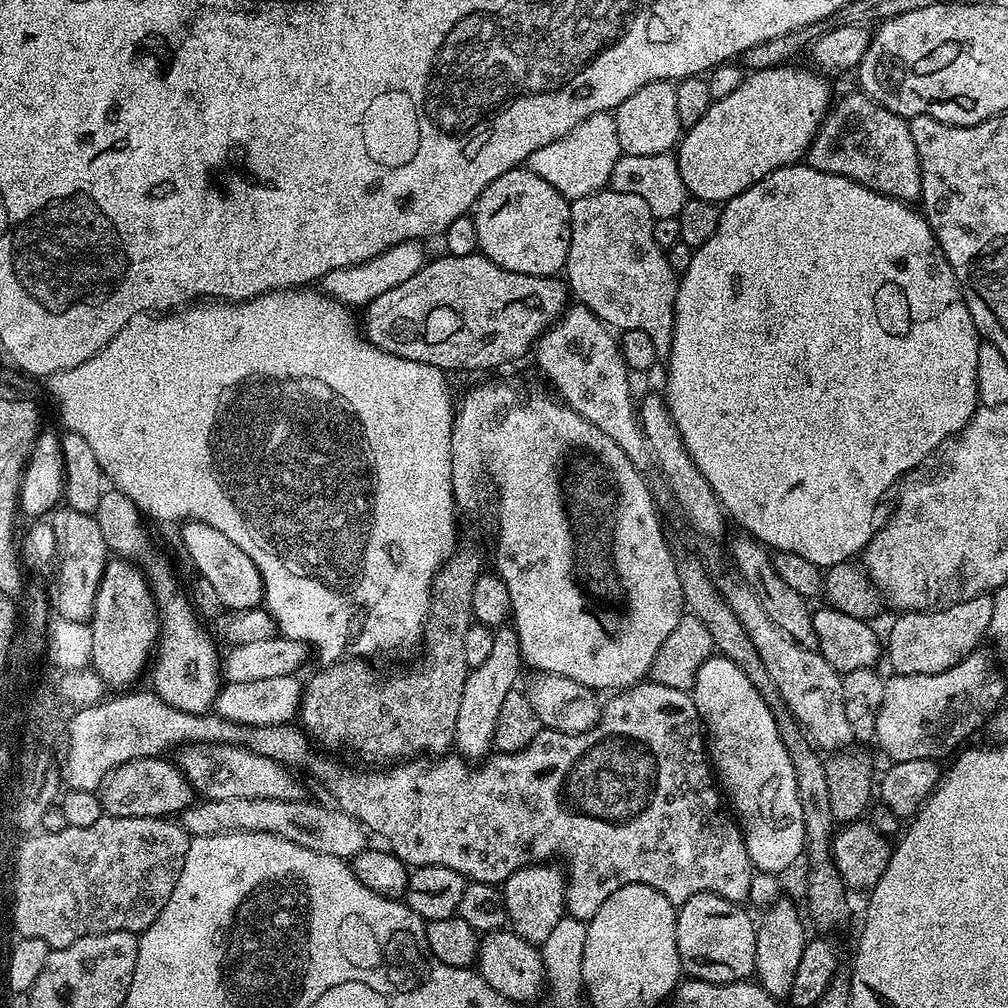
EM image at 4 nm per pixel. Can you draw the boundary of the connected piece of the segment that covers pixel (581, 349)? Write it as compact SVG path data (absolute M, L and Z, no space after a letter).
M569 307L536 341L536 364L541 374L560 391L558 396L563 403L586 418L586 422L598 426L606 438L614 441L614 446L623 450L635 468L651 469L654 461L646 446L634 396L632 400L630 373L624 365L617 337L589 308L575 307Z

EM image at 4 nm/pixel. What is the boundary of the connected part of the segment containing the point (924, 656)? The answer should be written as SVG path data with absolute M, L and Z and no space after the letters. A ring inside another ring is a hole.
M975 596L963 600L961 604L946 604L935 610L922 612L901 611L893 622L892 629L886 636L886 664L892 667L891 671L897 676L902 674L942 674L942 670L950 670L950 666L958 666L971 652L977 651L980 644L988 636L990 618L994 618L994 602L992 596Z

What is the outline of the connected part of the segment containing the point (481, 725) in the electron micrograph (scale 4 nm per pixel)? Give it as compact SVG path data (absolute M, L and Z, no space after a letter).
M501 626L492 633L494 646L482 666L471 669L462 686L462 702L458 706L458 722L454 722L456 738L454 748L469 762L480 762L493 751L498 726L498 710L502 710L502 701L517 687L516 678L522 669L520 643L516 629Z

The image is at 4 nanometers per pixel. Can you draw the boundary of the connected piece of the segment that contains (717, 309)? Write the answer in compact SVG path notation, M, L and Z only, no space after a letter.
M797 162L774 170L766 174L754 186L742 190L733 200L727 201L720 208L720 221L718 230L710 234L710 238L701 248L693 251L690 258L690 266L684 274L679 277L676 285L676 301L674 302L674 324L672 326L672 345L666 357L668 363L668 381L662 387L662 395L668 402L668 409L674 418L678 428L678 434L682 436L682 442L694 466L702 472L702 478L710 482L710 490L718 498L721 508L736 524L741 524L743 531L754 540L759 540L761 544L776 552L789 552L798 554L798 558L806 558L806 562L814 562L817 568L823 570L835 564L847 564L853 558L859 557L871 542L874 535L872 523L876 520L876 503L887 494L888 491L895 489L909 474L915 473L921 467L920 464L936 447L947 445L949 441L960 435L961 430L970 422L970 418L975 414L978 407L978 397L976 387L978 386L978 350L982 343L982 337L974 326L974 318L970 318L970 310L964 301L964 295L960 289L960 283L954 278L954 270L950 262L946 262L943 250L938 246L930 226L925 222L923 215L916 212L915 207L909 206L903 200L896 200L892 196L887 196L881 192L870 190L858 182L854 182L845 176L830 174L822 170L814 170L806 162Z

